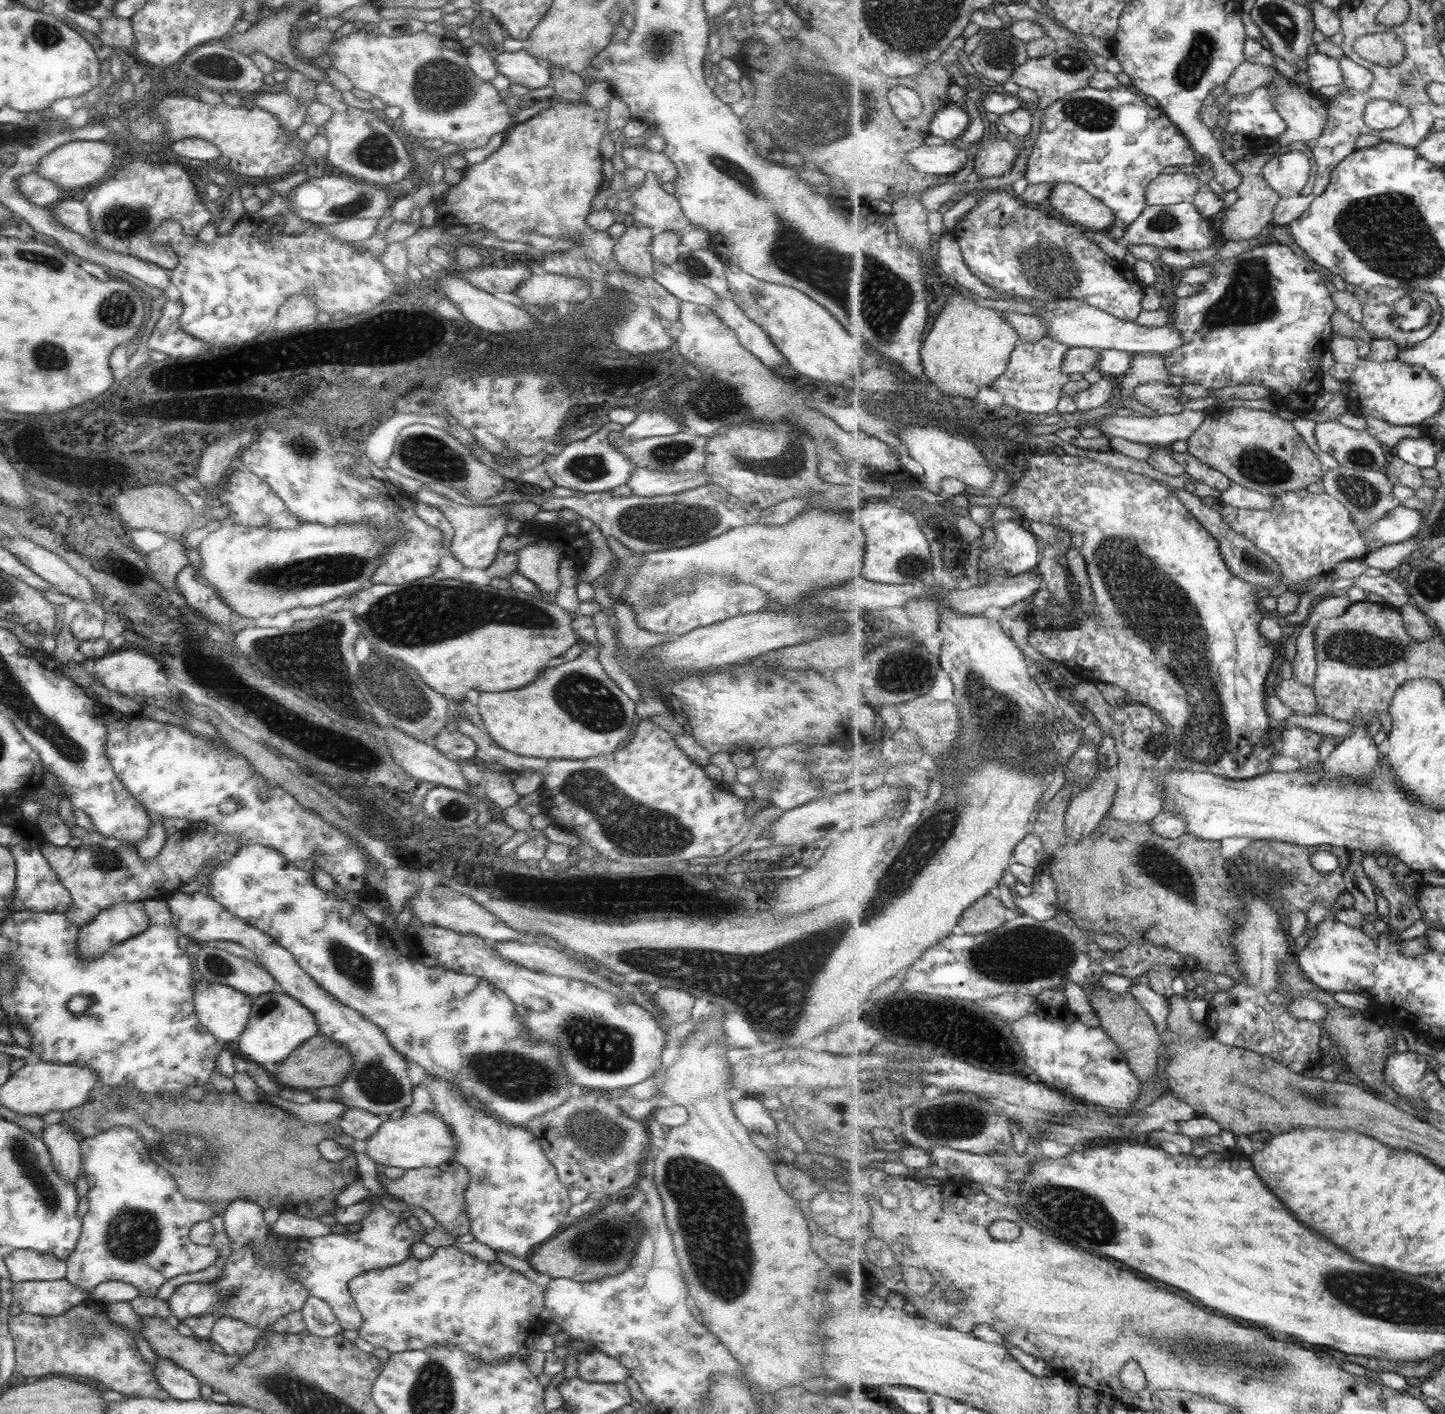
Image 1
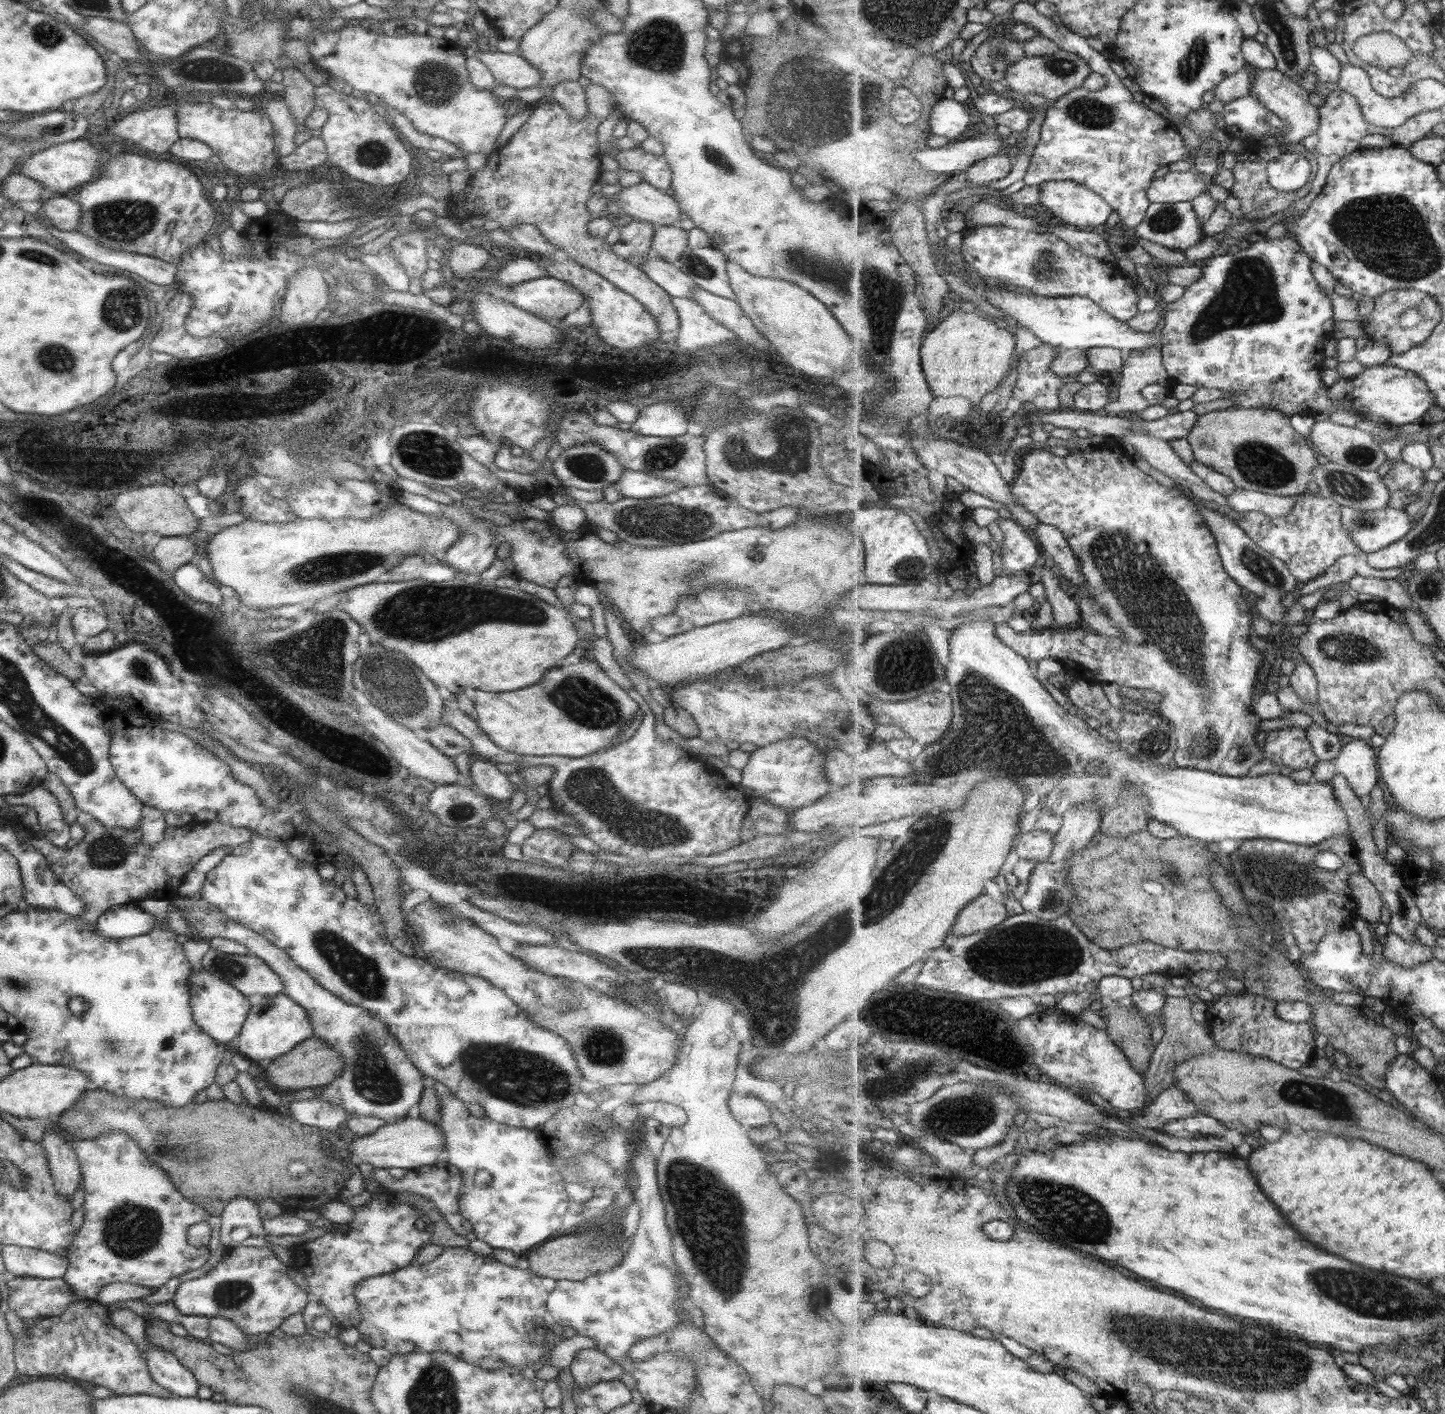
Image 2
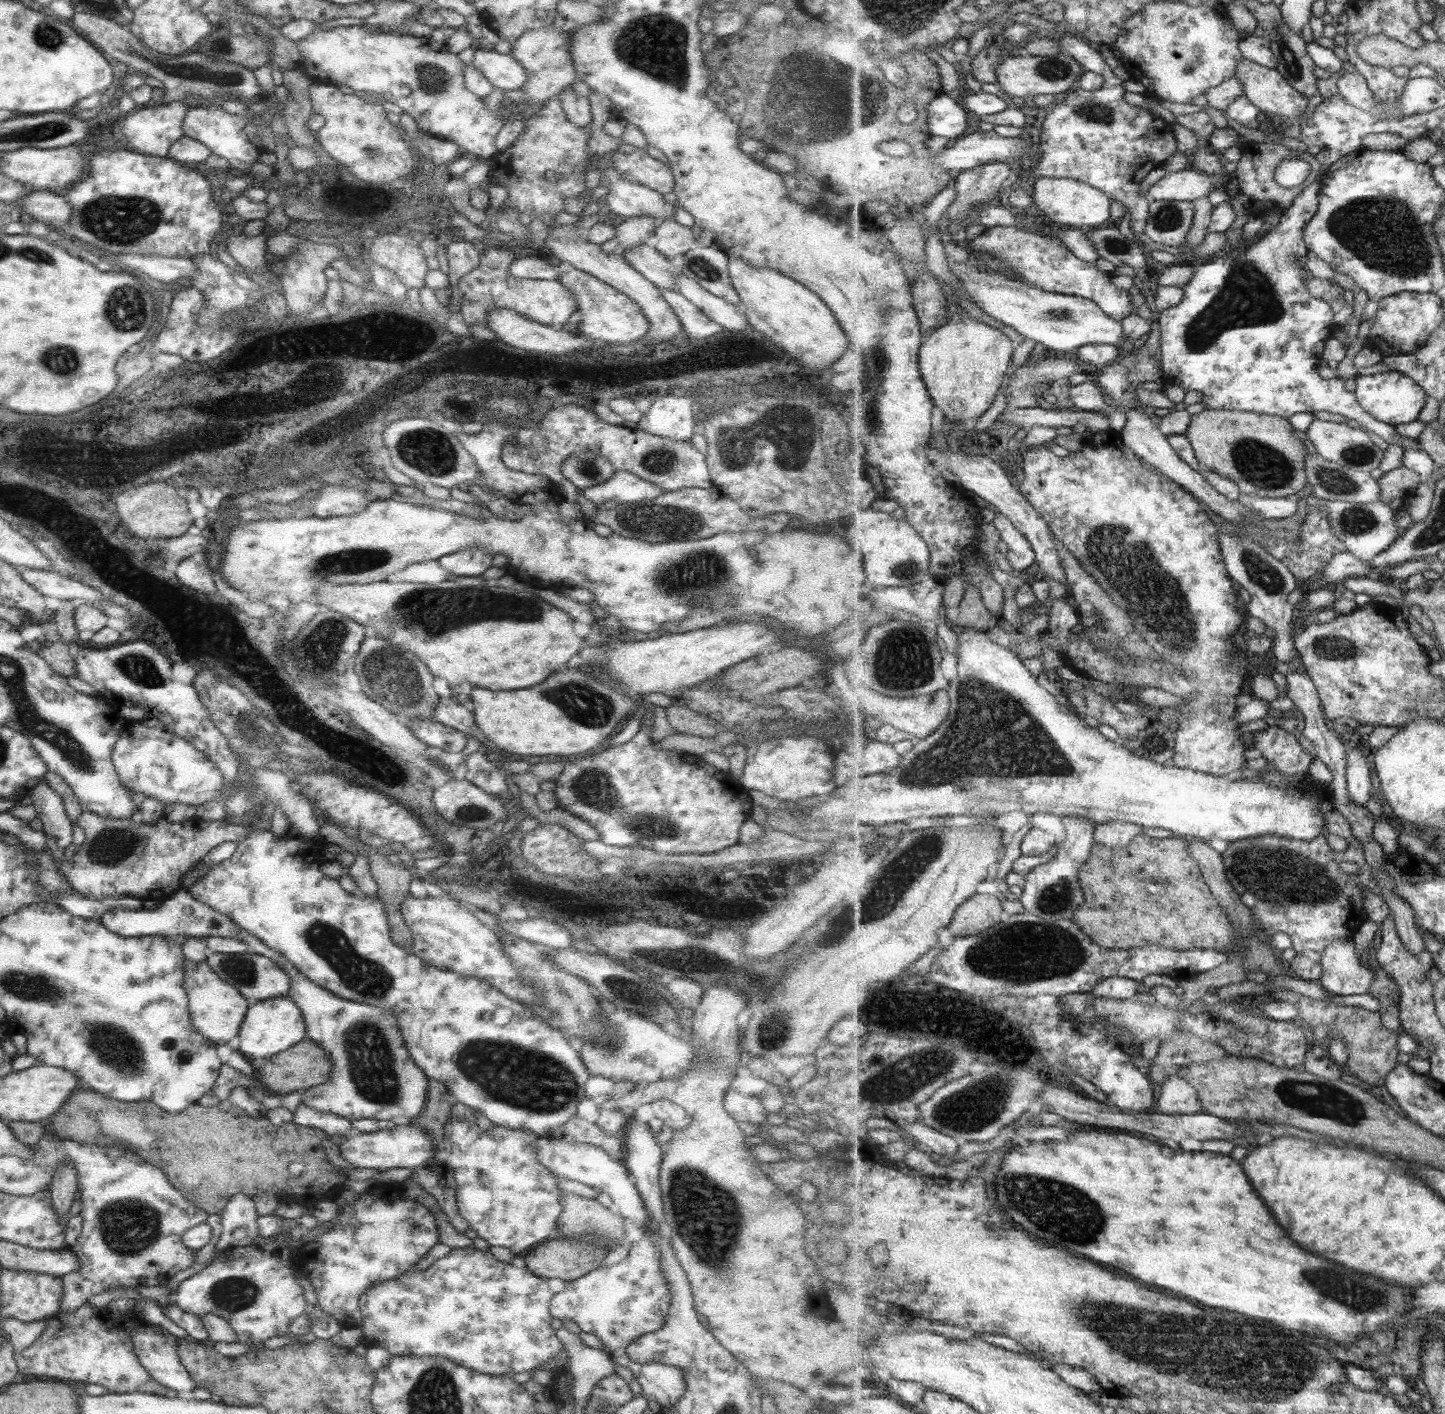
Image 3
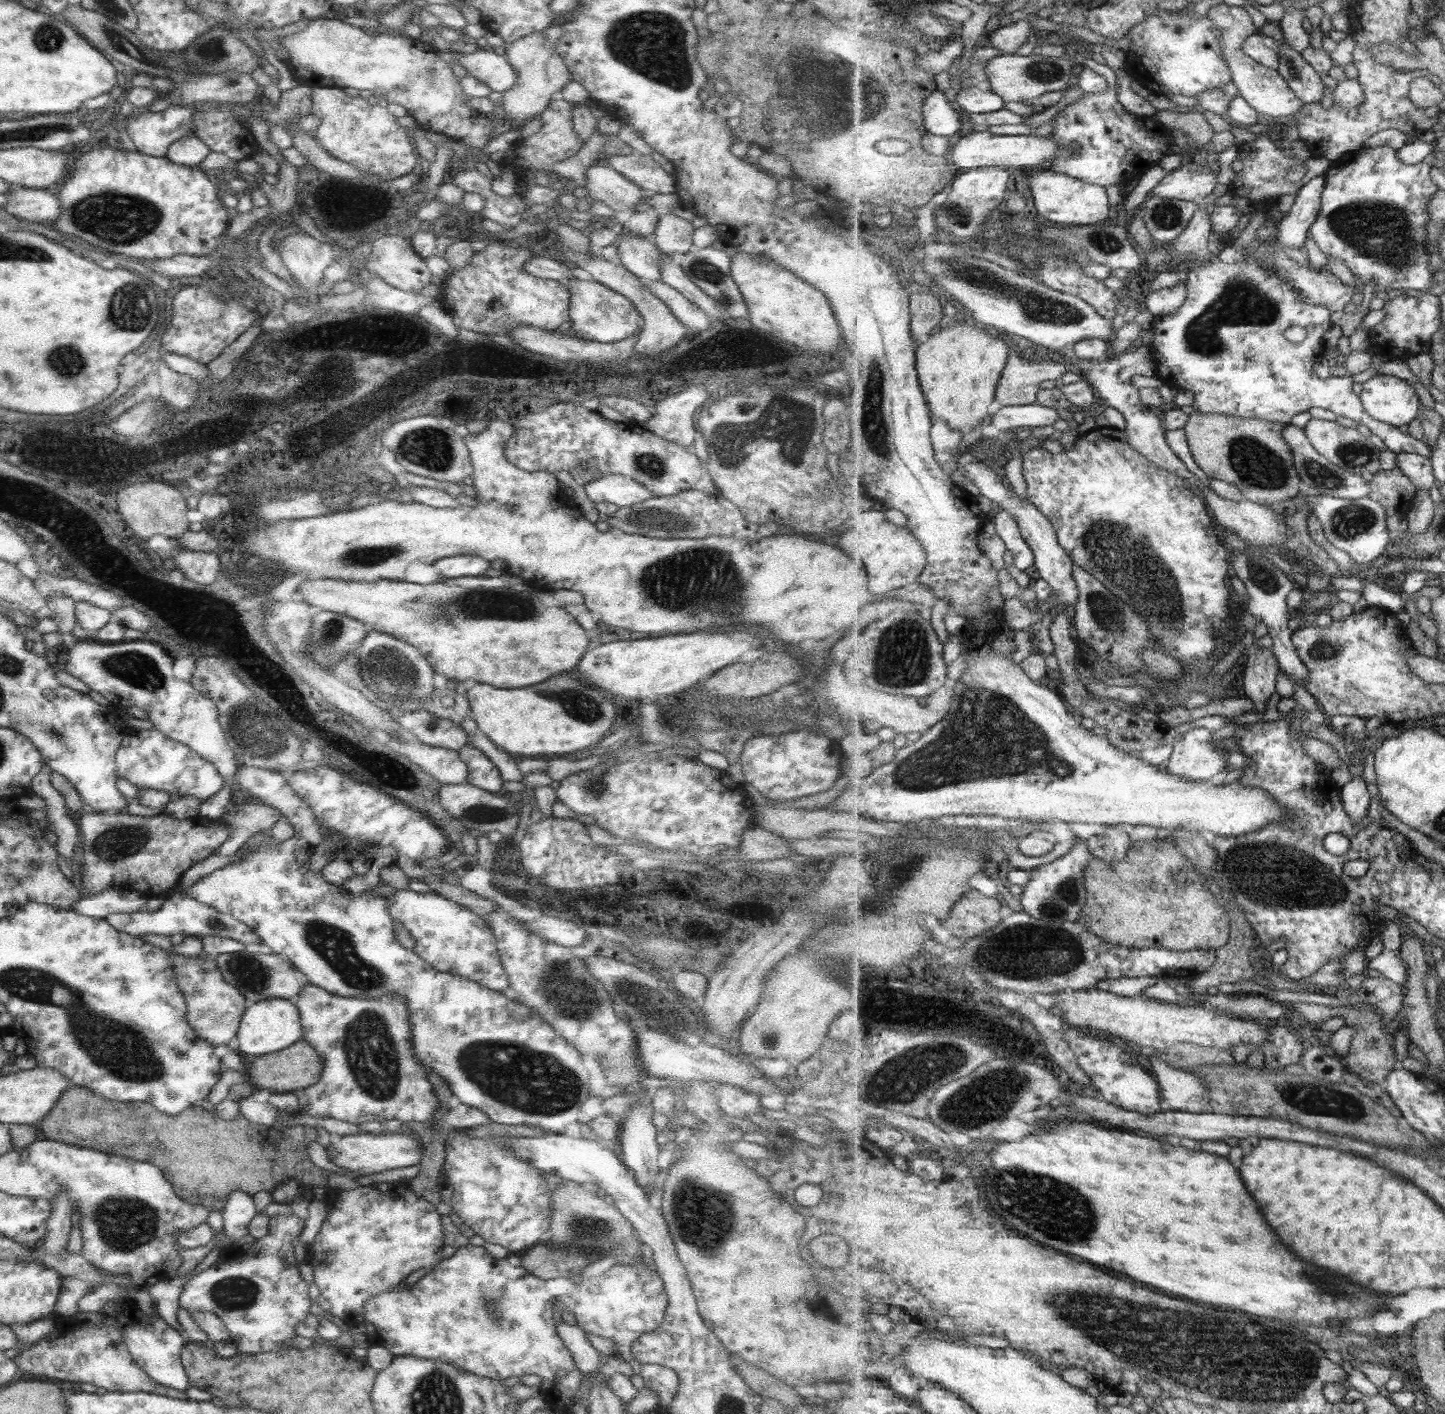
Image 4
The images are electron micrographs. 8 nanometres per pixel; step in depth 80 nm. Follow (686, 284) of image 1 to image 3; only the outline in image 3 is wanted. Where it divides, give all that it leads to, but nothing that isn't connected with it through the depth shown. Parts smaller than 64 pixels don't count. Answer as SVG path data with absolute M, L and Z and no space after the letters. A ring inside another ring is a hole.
M645 244L633 246L620 253L626 264L636 270L645 280L659 289L674 291L674 280L680 272L666 256Z

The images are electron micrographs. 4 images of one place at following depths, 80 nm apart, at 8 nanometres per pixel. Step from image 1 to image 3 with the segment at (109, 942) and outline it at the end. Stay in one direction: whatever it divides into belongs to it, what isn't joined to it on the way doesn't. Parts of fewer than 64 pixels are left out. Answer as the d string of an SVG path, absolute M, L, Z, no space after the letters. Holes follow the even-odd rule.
M176 890L163 903L159 903L154 910L138 909L127 910L127 908L113 908L109 913L97 918L99 924L105 930L117 934L123 938L137 938L145 936L187 936L188 938L199 938L205 940L207 937L231 938L237 940L239 928L229 918L215 912L209 906L197 902L187 891Z

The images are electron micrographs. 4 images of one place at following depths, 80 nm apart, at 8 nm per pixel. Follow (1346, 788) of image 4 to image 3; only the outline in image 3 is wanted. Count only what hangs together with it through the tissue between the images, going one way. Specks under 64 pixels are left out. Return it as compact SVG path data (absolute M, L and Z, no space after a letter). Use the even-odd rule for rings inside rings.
M1355 747L1348 752L1346 777L1348 782L1348 795L1359 806L1367 806L1367 802L1371 800L1371 792L1373 792L1373 784L1371 784L1371 767L1374 769L1373 759L1372 764L1369 764L1372 758L1372 752L1366 756L1361 754L1359 747Z

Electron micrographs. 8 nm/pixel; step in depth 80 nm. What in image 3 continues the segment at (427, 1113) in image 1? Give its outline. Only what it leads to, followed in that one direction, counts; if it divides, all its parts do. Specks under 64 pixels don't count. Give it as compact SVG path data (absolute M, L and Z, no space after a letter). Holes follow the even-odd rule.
M413 1122L372 1133L359 1133L351 1138L342 1138L338 1143L340 1157L355 1169L415 1168L424 1166L433 1154L428 1134Z

